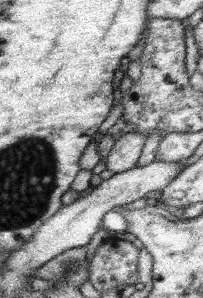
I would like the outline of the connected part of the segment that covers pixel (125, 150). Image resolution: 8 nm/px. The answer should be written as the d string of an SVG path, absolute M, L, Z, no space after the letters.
M127 132L116 140L114 148L106 157L107 169L116 173L133 169L143 153L145 136L137 132Z

